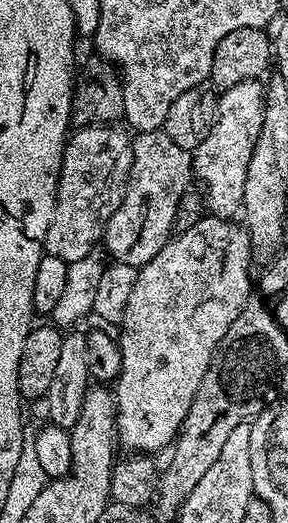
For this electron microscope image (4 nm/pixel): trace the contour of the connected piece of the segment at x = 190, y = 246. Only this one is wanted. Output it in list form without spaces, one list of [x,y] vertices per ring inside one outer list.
[[[203,215],[195,227],[170,237],[151,263],[138,268],[135,287],[131,290],[131,299],[127,299],[127,311],[119,326],[121,373],[115,382],[117,431],[120,444],[129,448],[126,450],[157,455],[164,445],[165,448],[172,446],[177,440],[191,399],[195,399],[195,391],[199,391],[199,383],[203,383],[203,375],[207,375],[207,367],[211,367],[211,359],[223,335],[227,335],[227,327],[245,309],[251,292],[249,265],[249,232],[244,224]]]

